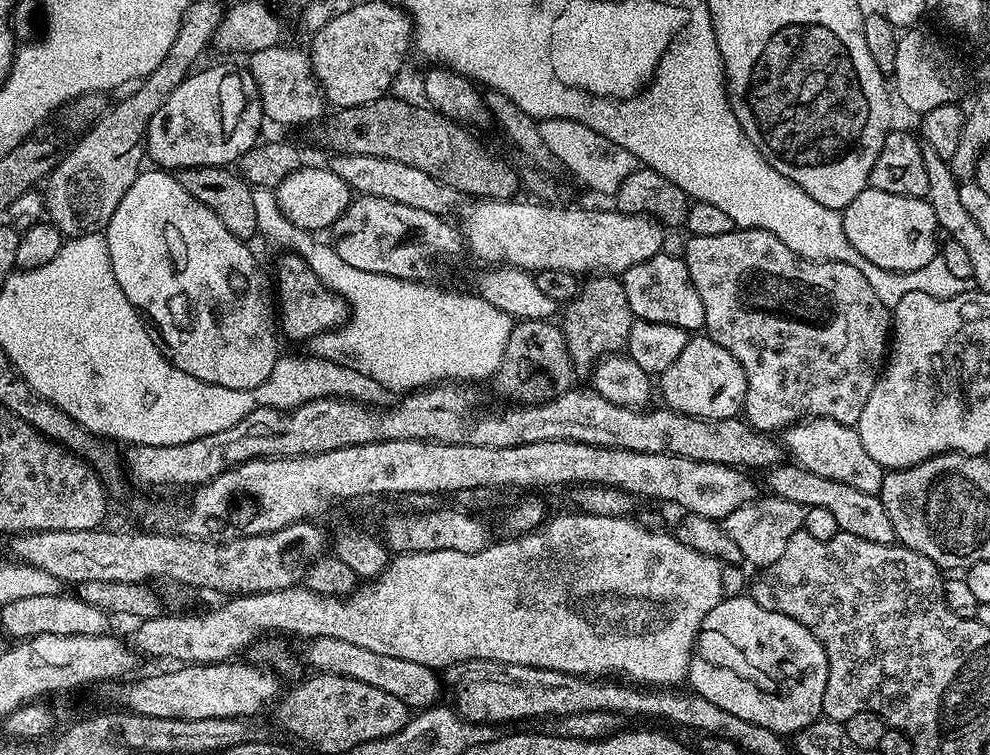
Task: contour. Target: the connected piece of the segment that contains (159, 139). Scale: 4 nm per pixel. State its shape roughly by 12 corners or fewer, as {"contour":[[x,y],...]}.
{"contour":[[243,67],[193,71],[158,106],[160,170],[232,166],[266,124]]}

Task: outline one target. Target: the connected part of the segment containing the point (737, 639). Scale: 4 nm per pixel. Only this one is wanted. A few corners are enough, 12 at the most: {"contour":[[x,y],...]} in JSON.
{"contour":[[732,594],[700,630],[687,683],[795,737],[821,719],[826,650]]}

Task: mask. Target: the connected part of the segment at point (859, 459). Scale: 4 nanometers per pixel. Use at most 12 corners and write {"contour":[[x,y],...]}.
{"contour":[[825,416],[783,429],[800,467],[880,495],[886,469],[853,425]]}

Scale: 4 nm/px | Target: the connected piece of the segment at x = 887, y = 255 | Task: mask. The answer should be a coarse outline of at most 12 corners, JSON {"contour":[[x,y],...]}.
{"contour":[[868,187],[842,210],[867,261],[913,272],[940,227],[917,196]]}

